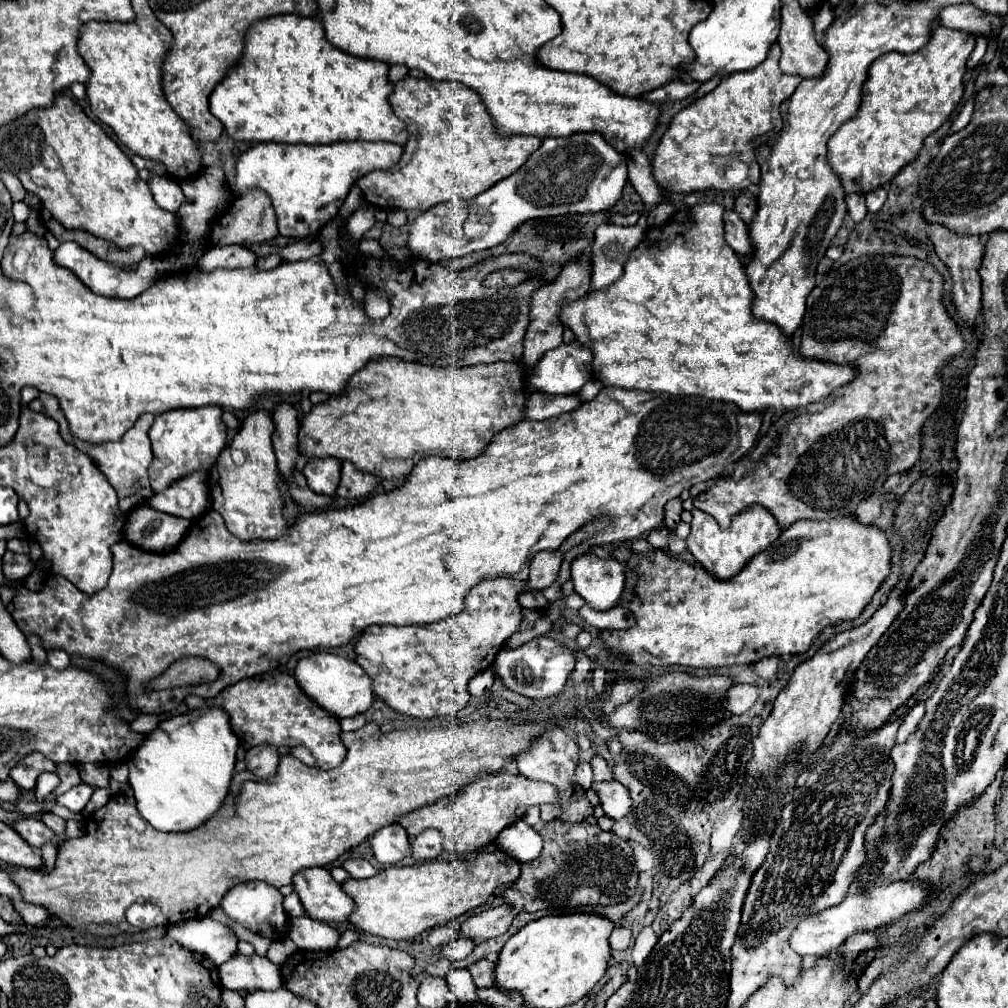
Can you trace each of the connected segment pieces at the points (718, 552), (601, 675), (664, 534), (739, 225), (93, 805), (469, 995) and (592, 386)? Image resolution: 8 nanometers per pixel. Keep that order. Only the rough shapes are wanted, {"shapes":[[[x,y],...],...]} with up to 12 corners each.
{"shapes":[[[750,506],[722,530],[694,508],[688,550],[716,578],[736,576],[780,526]],[[602,666],[592,672],[592,688],[596,694],[606,690],[606,672]],[[666,526],[654,528],[646,540],[654,548],[666,548]],[[724,210],[724,238],[736,254],[752,252],[748,226]],[[110,788],[94,790],[84,814],[92,814],[110,800]],[[458,964],[445,978],[462,1004],[472,1004],[476,984]],[[590,380],[576,396],[590,402],[600,390],[602,382]]]}

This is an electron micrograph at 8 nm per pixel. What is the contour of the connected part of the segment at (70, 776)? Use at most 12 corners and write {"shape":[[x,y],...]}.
{"shape":[[70,762],[56,766],[60,788],[52,792],[55,797],[82,782],[78,768],[64,768]]}

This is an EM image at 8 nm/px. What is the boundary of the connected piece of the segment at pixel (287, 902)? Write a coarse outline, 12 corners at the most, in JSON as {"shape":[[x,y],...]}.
{"shape":[[292,892],[284,896],[284,910],[288,916],[302,916],[300,898]]}

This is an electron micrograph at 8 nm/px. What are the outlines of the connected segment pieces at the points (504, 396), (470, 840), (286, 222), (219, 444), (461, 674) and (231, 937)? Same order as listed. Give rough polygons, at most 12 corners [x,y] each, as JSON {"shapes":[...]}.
{"shapes":[[[378,358],[300,420],[306,458],[406,478],[522,420],[520,364]],[[506,770],[398,818],[408,836],[436,828],[446,848],[492,844],[558,790]],[[260,142],[236,186],[270,194],[278,232],[320,232],[400,144]],[[222,408],[168,410],[148,436],[150,486],[210,468],[226,446]],[[526,582],[474,586],[464,610],[368,626],[356,662],[416,718],[456,714],[518,630]],[[210,916],[172,924],[170,938],[216,966],[238,936]]]}

